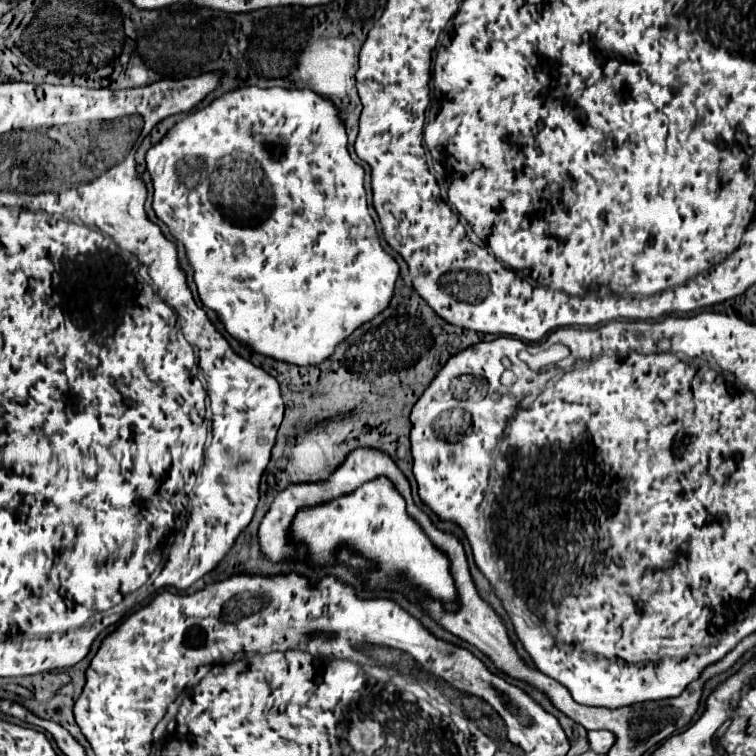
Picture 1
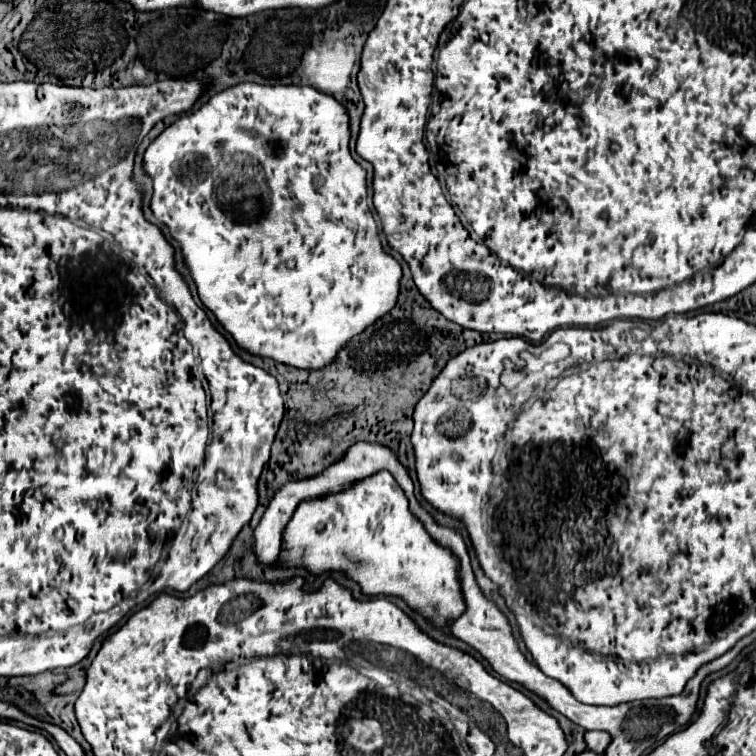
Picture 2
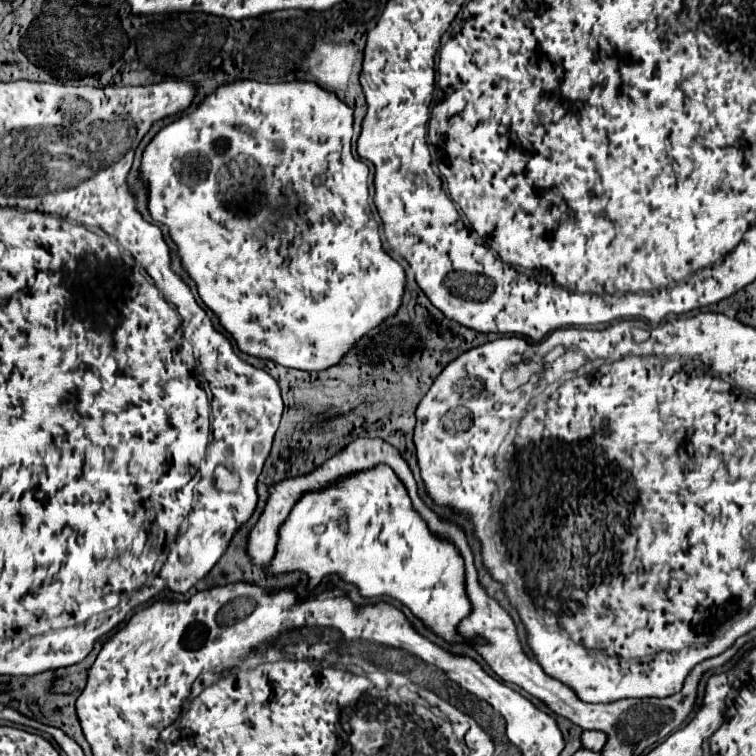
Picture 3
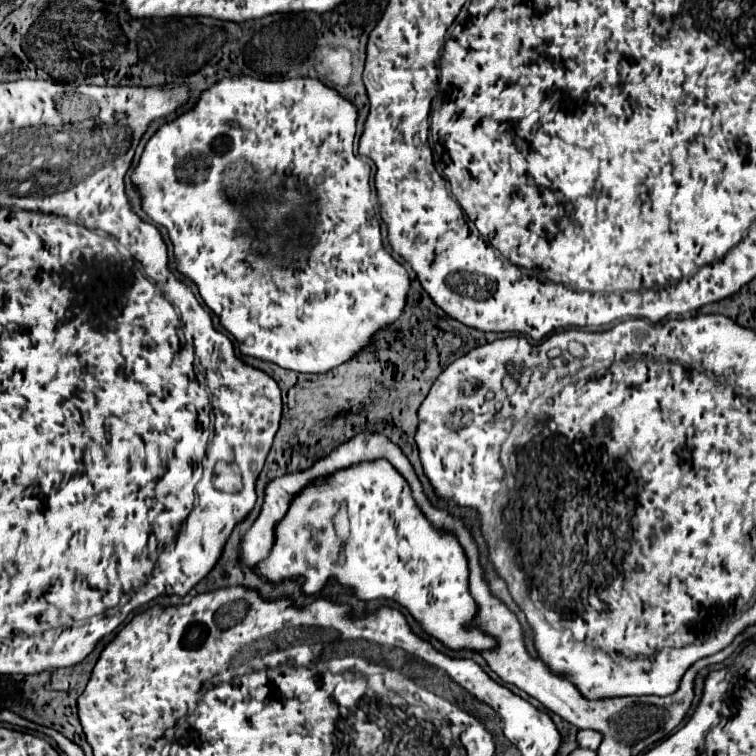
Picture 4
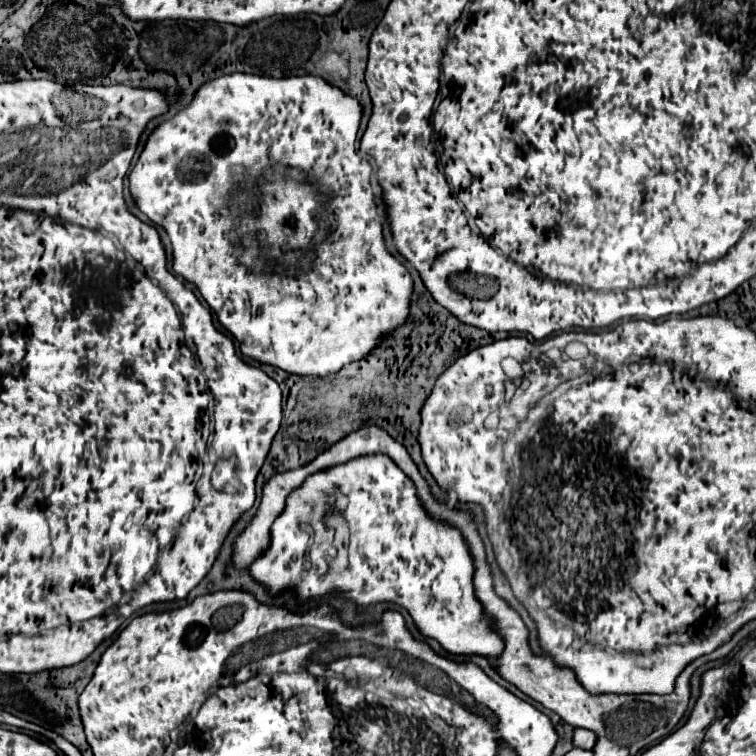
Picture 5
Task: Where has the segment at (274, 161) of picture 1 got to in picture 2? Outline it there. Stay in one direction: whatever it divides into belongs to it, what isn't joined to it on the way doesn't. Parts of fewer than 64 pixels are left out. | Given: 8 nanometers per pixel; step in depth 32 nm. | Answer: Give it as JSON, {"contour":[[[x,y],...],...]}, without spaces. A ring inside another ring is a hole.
{"contour":[[[242,82],[230,86],[216,96],[212,96],[206,104],[202,104],[196,112],[184,114],[174,124],[170,124],[160,136],[152,140],[152,144],[144,152],[144,172],[152,178],[154,194],[150,200],[152,214],[168,226],[170,236],[180,244],[184,262],[198,286],[198,296],[206,308],[210,308],[226,332],[232,334],[236,344],[246,352],[262,358],[272,358],[280,364],[304,368],[304,370],[320,370],[332,364],[338,352],[352,340],[362,334],[368,326],[372,326],[380,316],[388,314],[398,300],[402,268],[400,264],[382,250],[376,222],[368,210],[368,192],[366,192],[366,170],[350,156],[350,114],[348,110],[316,88],[296,86],[296,84],[278,84],[264,86],[254,82]],[[232,160],[254,160],[255,164],[264,168],[264,164],[272,164],[272,172],[250,172],[240,170]]]}

